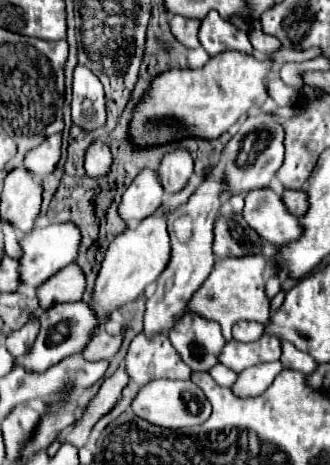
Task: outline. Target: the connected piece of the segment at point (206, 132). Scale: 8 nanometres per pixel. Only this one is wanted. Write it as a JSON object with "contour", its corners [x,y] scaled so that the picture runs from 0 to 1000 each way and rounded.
{"contour":[[[715,112],[655,116],[612,146],[503,151],[455,176],[442,202],[412,219],[394,254],[394,280],[436,280],[455,258],[533,254],[552,271],[582,275],[582,297],[655,301],[764,228],[782,224],[794,232],[806,224],[812,155],[818,129],[782,133],[770,120]]]}

